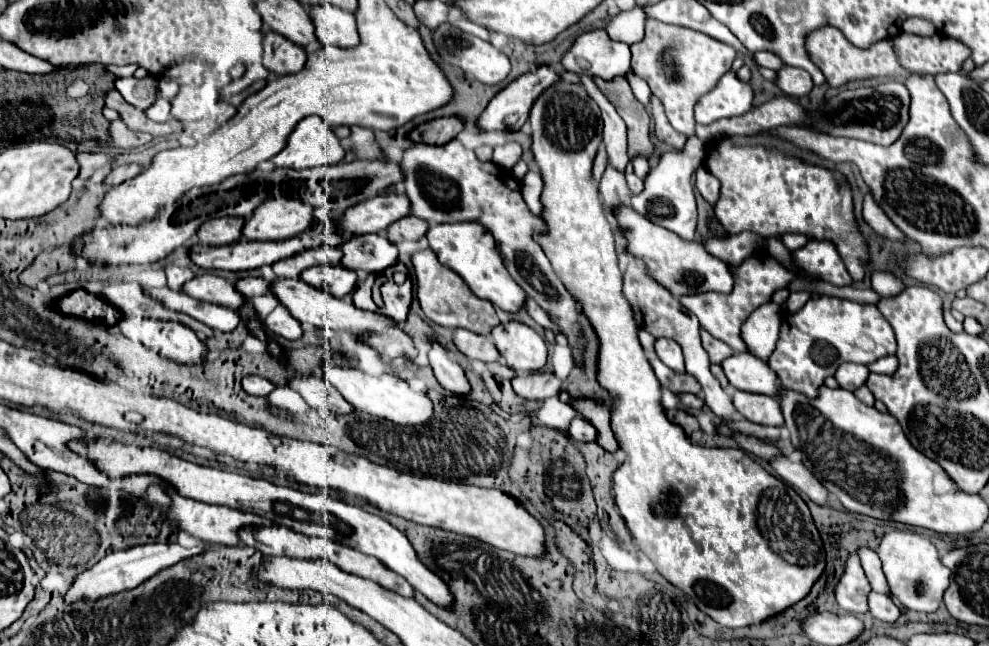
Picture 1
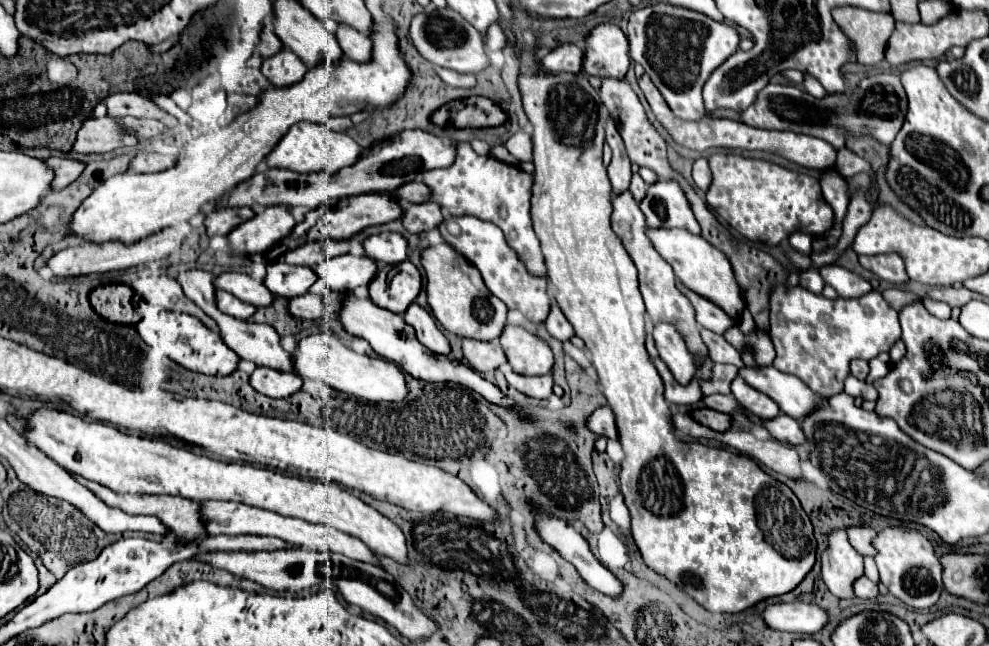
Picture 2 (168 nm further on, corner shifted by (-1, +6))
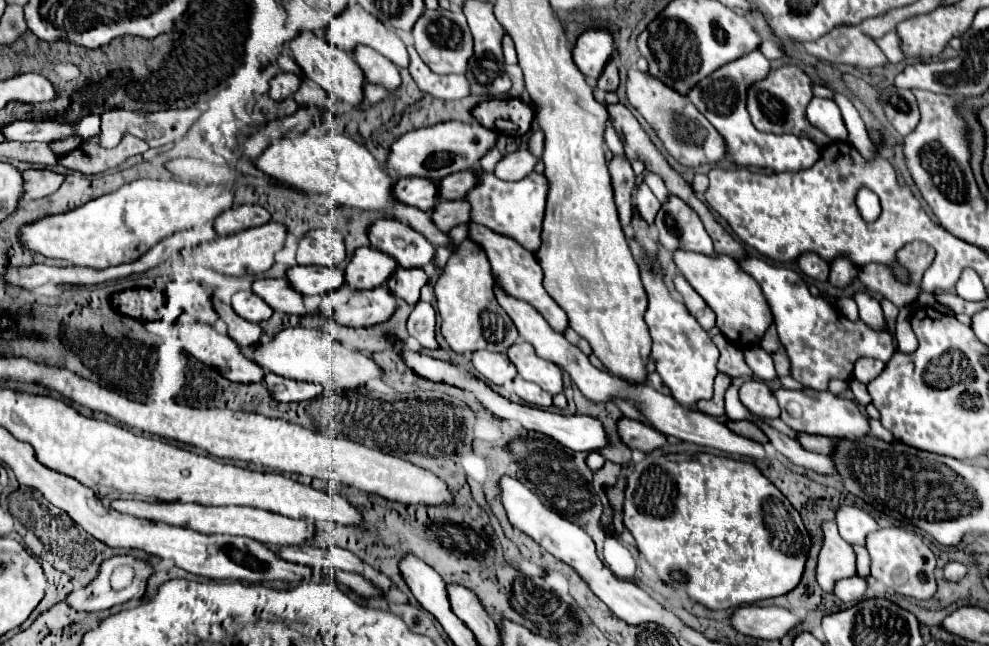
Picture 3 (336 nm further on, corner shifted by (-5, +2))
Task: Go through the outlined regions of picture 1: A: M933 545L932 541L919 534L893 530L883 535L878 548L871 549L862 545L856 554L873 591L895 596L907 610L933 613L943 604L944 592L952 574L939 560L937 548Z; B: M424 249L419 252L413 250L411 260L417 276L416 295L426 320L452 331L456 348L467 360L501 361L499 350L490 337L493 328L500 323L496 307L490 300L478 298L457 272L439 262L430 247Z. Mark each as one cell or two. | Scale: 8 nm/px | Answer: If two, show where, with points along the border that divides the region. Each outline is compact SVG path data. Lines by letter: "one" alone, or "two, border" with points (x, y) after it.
A: two, border (876, 549), (882, 572), (888, 583), (889, 593)
B: two, border (452, 331), (457, 327), (463, 327), (474, 333), (489, 335)

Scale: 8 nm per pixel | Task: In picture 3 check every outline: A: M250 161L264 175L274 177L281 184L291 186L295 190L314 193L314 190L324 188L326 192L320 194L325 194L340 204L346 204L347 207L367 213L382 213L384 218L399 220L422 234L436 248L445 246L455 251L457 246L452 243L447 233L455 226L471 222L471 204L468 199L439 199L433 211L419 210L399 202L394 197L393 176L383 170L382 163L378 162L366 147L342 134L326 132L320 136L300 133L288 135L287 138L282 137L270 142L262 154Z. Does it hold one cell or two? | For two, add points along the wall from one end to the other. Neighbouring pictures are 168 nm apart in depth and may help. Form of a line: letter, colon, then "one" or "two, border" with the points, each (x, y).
A: two, border (431, 211), (430, 217), (433, 223), (446, 233)

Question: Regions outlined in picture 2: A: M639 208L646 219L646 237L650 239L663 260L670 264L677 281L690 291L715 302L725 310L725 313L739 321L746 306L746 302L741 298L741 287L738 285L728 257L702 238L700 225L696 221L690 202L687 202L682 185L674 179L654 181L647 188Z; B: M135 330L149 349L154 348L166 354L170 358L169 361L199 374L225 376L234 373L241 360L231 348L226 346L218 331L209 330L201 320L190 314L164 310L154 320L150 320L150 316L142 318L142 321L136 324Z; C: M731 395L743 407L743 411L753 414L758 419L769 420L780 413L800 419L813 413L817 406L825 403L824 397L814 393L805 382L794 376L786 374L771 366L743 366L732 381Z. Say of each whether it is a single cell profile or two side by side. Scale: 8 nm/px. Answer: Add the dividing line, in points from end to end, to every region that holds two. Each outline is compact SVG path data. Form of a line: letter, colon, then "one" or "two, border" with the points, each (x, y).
A: two, border (647, 227), (682, 227), (700, 235)
B: one
C: two, border (737, 376), (739, 375), (750, 385), (768, 396), (781, 412)

